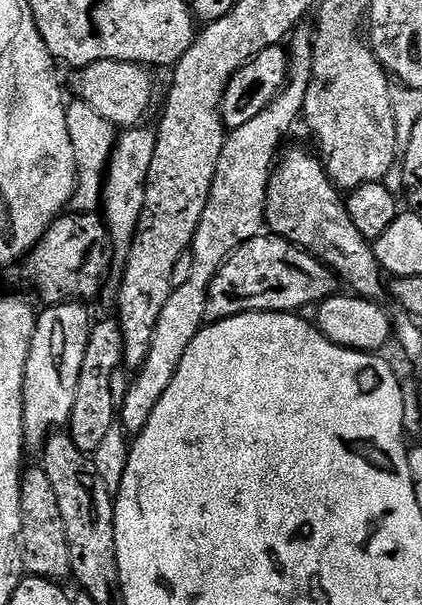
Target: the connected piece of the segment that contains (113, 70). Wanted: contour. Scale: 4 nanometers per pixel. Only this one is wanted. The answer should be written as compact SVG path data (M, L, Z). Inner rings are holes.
M97 60L96 63L75 68L71 73L73 74L70 77L70 85L68 81L68 87L69 90L71 87L74 93L72 95L77 100L88 103L111 125L123 129L133 128L143 122L141 120L151 107L154 97L154 83L149 75L151 72L145 66L131 61Z

